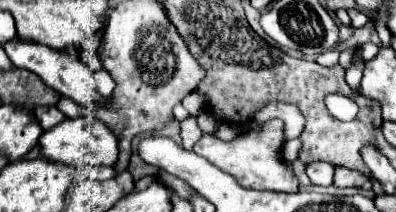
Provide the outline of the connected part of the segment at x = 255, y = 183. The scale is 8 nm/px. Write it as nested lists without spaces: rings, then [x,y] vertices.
[[[279,119],[267,121],[263,125],[261,133],[243,133],[237,135],[233,141],[221,141],[219,137],[207,133],[203,135],[197,145],[195,153],[205,157],[209,163],[219,167],[221,171],[235,175],[237,183],[245,189],[255,189],[255,191],[283,191],[283,193],[295,193],[297,191],[297,177],[293,171],[277,159],[277,149],[283,145],[283,123]]]

